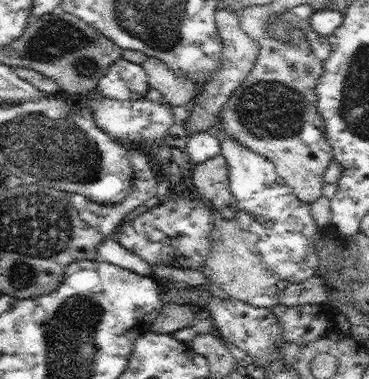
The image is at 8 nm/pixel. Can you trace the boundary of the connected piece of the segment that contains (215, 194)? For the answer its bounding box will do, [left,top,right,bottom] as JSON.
[188,153,237,218]

